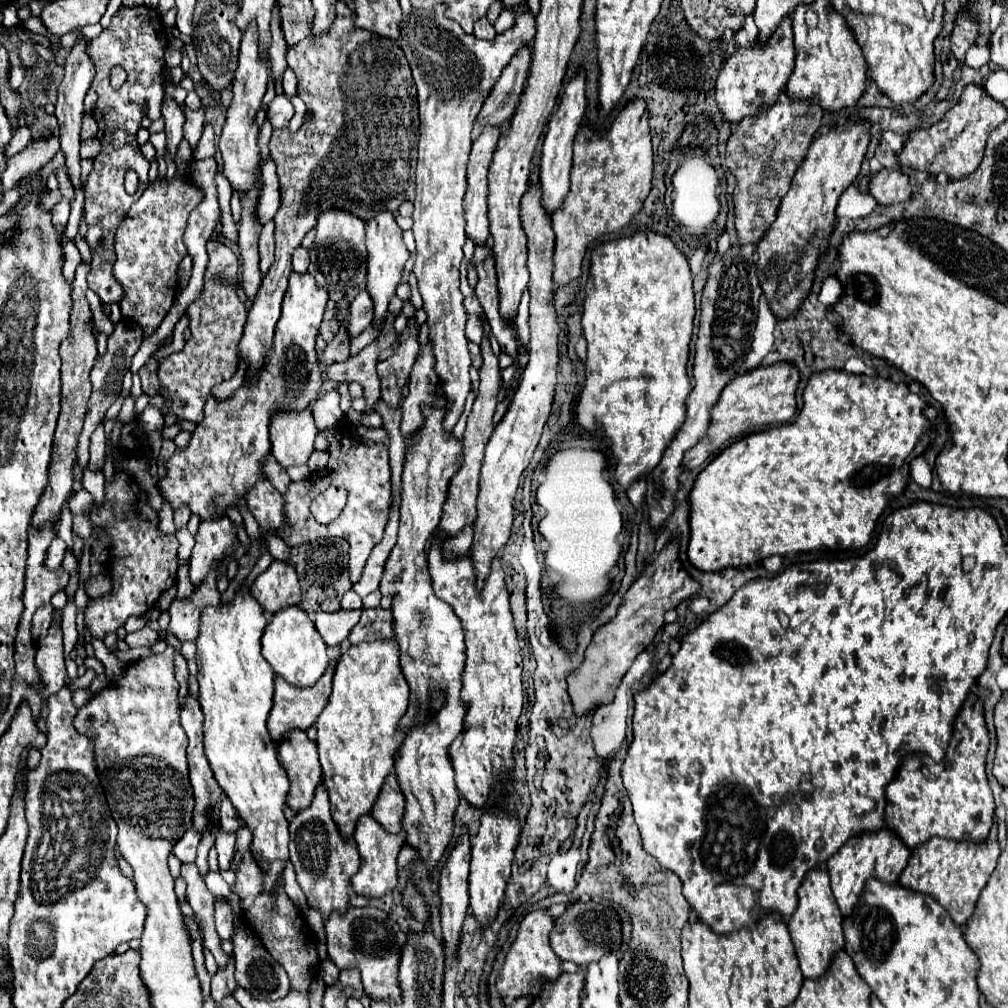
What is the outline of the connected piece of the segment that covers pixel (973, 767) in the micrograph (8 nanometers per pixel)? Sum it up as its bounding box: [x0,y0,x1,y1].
[884,693,994,851]

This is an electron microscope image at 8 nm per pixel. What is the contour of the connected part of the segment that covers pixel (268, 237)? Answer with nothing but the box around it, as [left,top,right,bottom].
[260,221,274,275]

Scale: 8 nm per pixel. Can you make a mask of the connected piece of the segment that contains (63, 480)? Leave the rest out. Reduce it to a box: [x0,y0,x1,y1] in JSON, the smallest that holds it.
[32,263,98,529]

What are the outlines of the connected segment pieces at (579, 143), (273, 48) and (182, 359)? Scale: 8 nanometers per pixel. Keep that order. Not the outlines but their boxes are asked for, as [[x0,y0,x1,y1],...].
[[552,99,652,285],[268,1,286,83],[158,241,246,423]]

